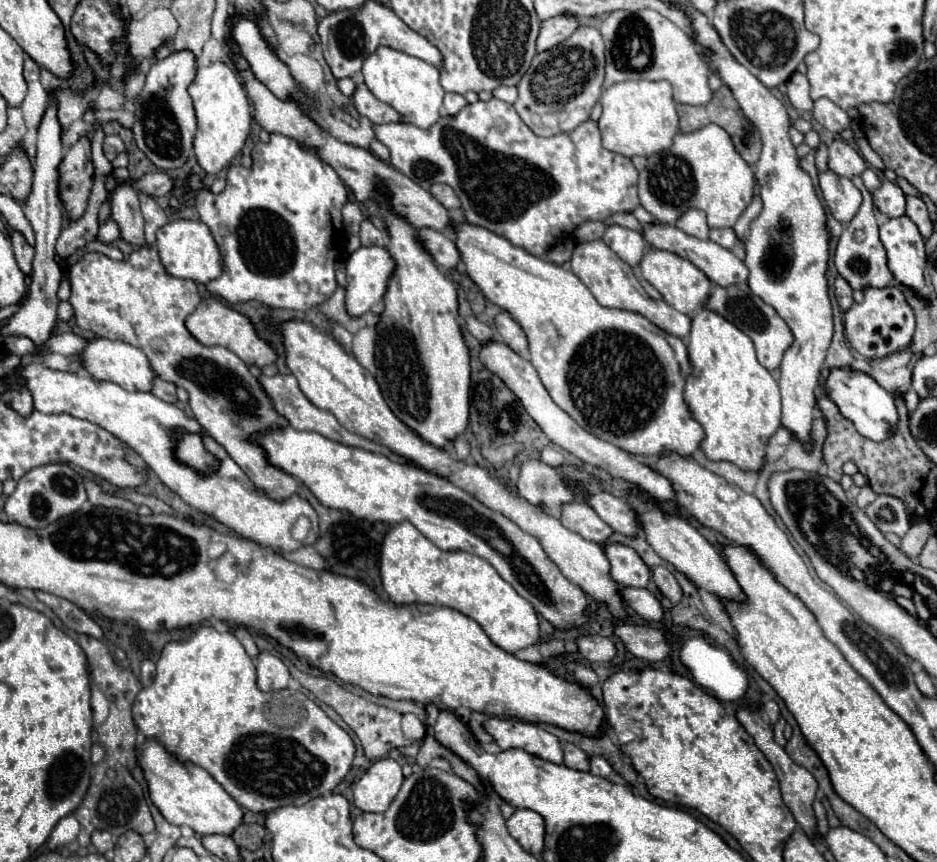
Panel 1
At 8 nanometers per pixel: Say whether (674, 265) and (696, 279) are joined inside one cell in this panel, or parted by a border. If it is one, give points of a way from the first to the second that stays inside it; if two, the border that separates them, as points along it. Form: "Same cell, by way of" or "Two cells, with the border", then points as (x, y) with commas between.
Same cell, by way of (677, 277)

